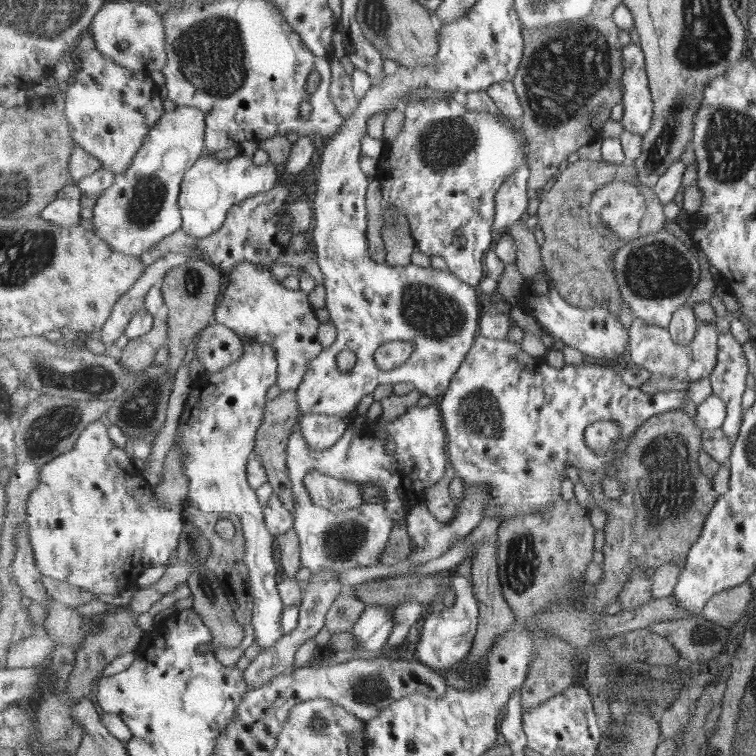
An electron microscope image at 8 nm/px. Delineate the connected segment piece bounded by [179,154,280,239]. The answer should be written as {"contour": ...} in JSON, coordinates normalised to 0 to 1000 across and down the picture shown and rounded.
{"contour":[[[319,204],[299,214],[283,208],[266,209],[249,225],[239,247],[237,269],[243,287],[239,303],[261,316],[286,308],[298,296],[308,272],[366,243],[370,231],[365,218],[356,214],[343,220],[335,217],[335,209]]]}

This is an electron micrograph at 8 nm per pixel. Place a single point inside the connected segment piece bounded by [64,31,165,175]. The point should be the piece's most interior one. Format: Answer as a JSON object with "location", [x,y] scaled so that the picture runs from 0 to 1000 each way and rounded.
{"location":[147,146]}

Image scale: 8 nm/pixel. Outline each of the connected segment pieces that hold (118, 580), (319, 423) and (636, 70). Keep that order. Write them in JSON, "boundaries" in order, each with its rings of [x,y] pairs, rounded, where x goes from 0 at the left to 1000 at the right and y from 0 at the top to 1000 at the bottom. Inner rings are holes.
{"boundaries":[[[[139,553],[118,562],[102,581],[101,593],[94,598],[87,598],[86,601],[71,606],[67,611],[63,611],[56,622],[53,640],[46,646],[46,649],[44,649],[36,664],[34,689],[38,694],[38,717],[41,717],[44,730],[46,730],[46,746],[49,746],[49,751],[52,751],[61,765],[63,762],[78,765],[78,767],[91,770],[91,772],[97,772],[97,775],[115,778],[115,780],[123,783],[123,786],[144,786],[144,783],[155,784],[161,778],[181,775],[181,765],[184,765],[187,757],[192,757],[192,754],[197,754],[197,751],[205,751],[212,747],[225,749],[229,745],[234,722],[237,722],[237,712],[239,712],[239,704],[242,704],[243,690],[241,679],[226,677],[226,675],[221,675],[221,672],[213,672],[216,671],[216,667],[213,667],[213,661],[205,659],[202,646],[200,646],[202,642],[197,640],[197,638],[189,632],[187,623],[179,618],[176,608],[165,599],[165,593],[156,593],[152,590],[152,585],[142,578],[142,562],[143,558]]],[[[401,548],[393,569],[414,595],[433,595],[459,571],[459,558],[452,550],[437,548]]],[[[835,57],[823,67],[825,143],[820,160],[827,173],[853,181],[862,168],[865,132],[854,93],[854,73],[847,60]]]]}

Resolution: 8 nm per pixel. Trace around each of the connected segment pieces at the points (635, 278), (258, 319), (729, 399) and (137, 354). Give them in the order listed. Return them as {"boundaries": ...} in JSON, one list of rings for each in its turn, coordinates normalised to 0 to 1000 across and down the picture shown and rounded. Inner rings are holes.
{"boundaries":[[[[881,303],[824,325],[815,339],[815,364],[819,384],[837,418],[853,422],[870,433],[886,434],[892,415],[907,405],[917,381],[927,373],[927,352],[915,329]]],[[[316,347],[303,361],[302,377],[296,384],[294,397],[286,406],[284,426],[302,431],[323,450],[333,448],[348,455],[357,455],[364,462],[368,476],[368,511],[373,517],[390,516],[406,492],[409,476],[422,471],[429,463],[419,450],[423,426],[409,401],[407,389],[382,384],[382,378],[373,378],[373,373],[362,368],[356,354],[352,356],[344,349]]],[[[966,438],[951,442],[950,452],[950,480],[938,500],[943,519],[959,528],[963,537],[956,566],[970,582],[974,582],[981,567],[985,545],[980,540],[980,526],[991,508],[991,484],[983,455],[978,455]]],[[[205,419],[205,431],[193,443],[169,452],[163,462],[159,478],[167,488],[179,495],[190,491],[202,481],[205,468],[222,452],[224,435],[220,421]]]]}

